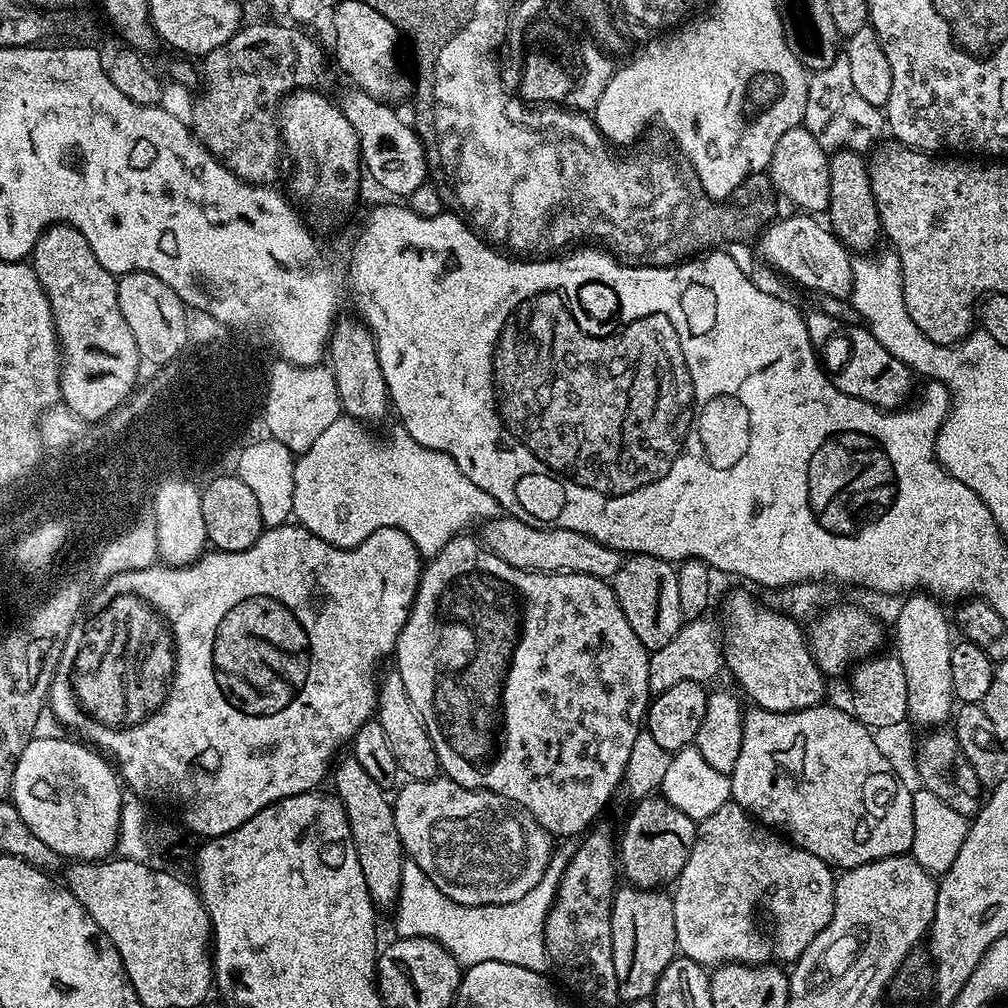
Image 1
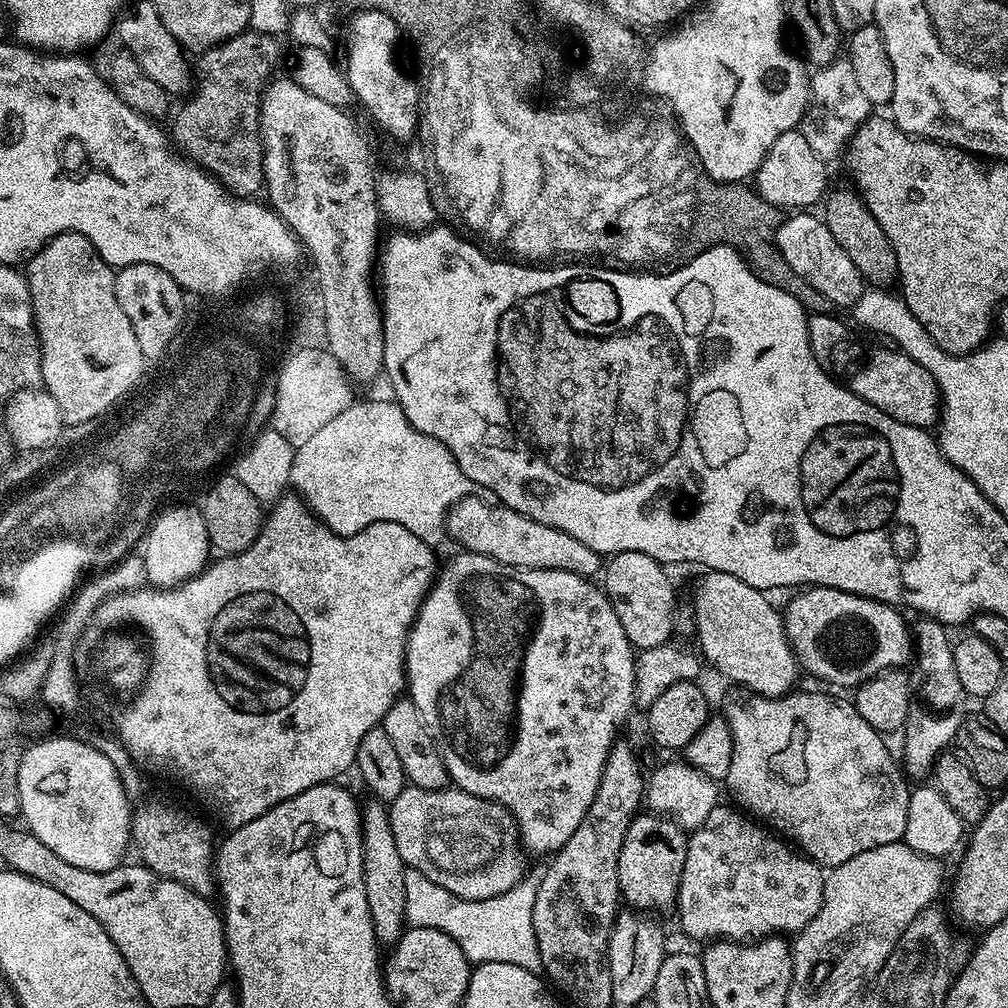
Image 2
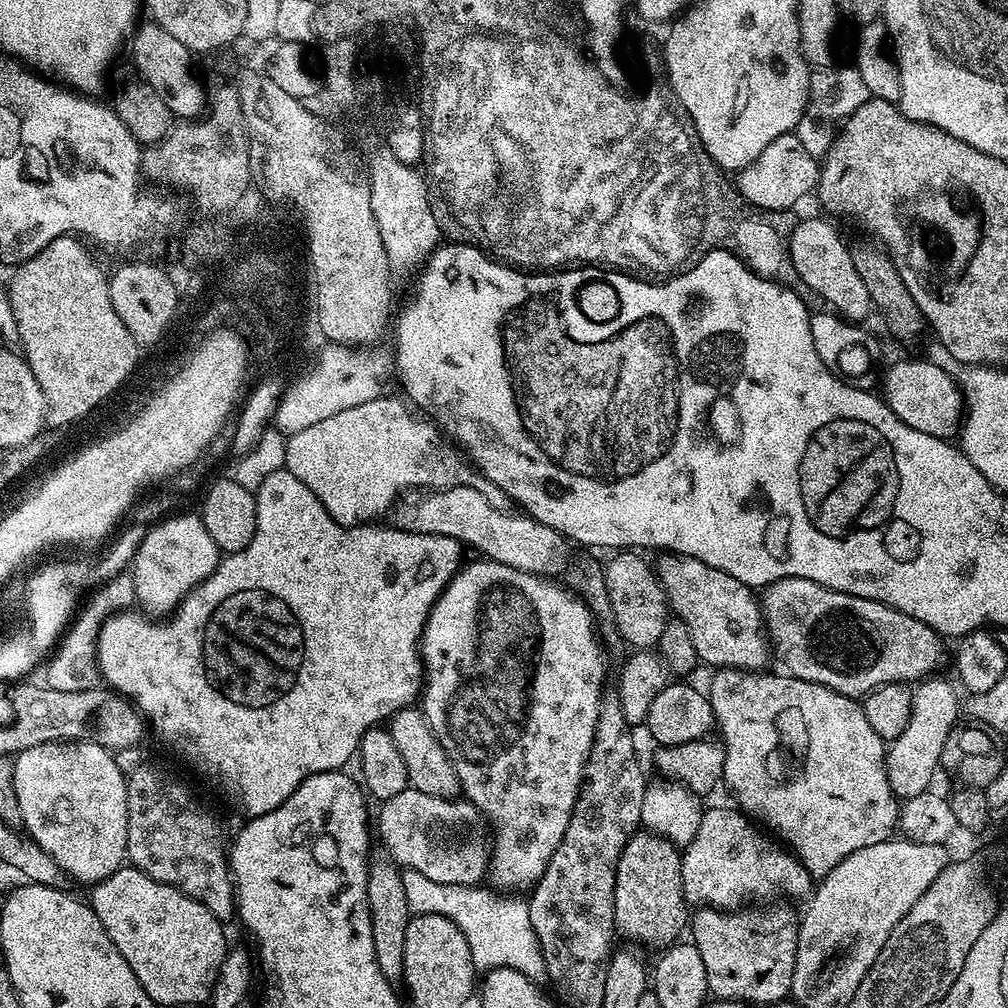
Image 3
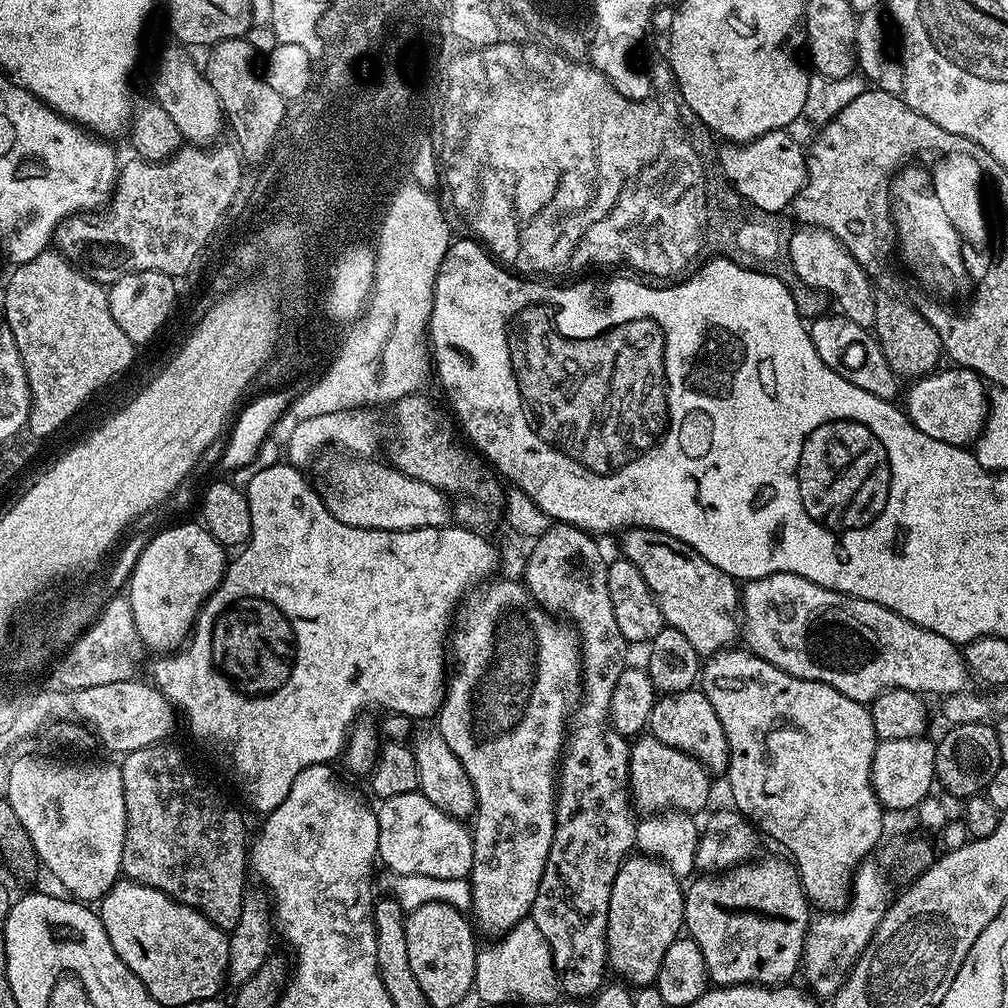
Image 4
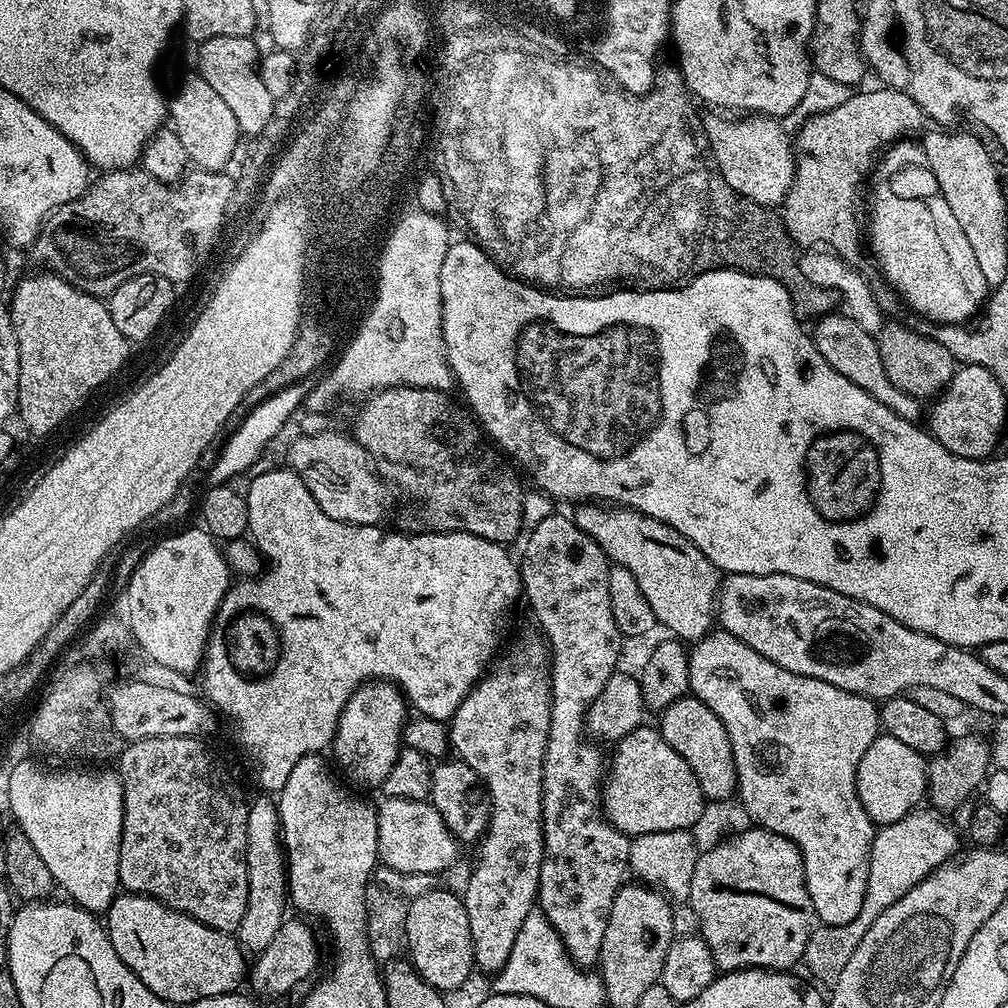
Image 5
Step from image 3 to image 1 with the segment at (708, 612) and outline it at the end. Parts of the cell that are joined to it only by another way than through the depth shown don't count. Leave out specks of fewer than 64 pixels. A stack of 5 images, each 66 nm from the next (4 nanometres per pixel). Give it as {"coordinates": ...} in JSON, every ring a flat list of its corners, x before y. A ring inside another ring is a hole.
{"coordinates":[[734,592,729,596,724,606,724,620,722,619,724,668,732,671,733,678,740,683,739,691,745,697,748,695,755,707,771,712,797,712,813,708,825,699,826,677,814,662,805,629,793,617,783,611,775,611,763,608,748,592]]}

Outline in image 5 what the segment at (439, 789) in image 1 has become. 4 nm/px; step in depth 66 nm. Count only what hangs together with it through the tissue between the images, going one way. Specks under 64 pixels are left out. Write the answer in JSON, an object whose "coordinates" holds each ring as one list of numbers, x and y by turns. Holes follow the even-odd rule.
{"coordinates":[[393,796,381,799,376,808,378,822,378,860,385,868,406,874,436,876,456,860,458,841,450,834,442,814,428,800,407,800]]}

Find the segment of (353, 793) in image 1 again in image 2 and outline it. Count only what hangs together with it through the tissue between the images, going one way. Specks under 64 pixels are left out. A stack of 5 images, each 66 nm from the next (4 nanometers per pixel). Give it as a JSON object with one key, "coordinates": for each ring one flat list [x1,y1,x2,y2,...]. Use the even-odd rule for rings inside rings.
{"coordinates":[[372,798,369,799,369,804,366,803,360,809,360,837,362,838,362,882,366,886,366,906,370,906,370,922,374,926,374,934,376,935,377,941,381,945,391,946,399,942,400,935,403,934,406,927,406,874,404,869,406,865,402,862,402,854,398,854,398,846,394,842,394,830,390,830,390,818,388,817,388,808,385,807,381,801]]}

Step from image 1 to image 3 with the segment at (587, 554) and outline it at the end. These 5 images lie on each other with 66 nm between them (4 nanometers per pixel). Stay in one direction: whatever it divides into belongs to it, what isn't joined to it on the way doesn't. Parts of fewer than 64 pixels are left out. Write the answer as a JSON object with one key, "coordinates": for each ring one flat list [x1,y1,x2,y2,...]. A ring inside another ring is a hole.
{"coordinates":[[455,484,453,488,404,494,391,509,391,523,403,532,429,532,454,538,462,546,468,547,469,544,481,557,502,566,514,566,514,570,556,576,556,573,563,573,567,569,570,544,563,534,527,514,515,516,512,512,503,512,495,508,484,495,481,489,461,484]]}

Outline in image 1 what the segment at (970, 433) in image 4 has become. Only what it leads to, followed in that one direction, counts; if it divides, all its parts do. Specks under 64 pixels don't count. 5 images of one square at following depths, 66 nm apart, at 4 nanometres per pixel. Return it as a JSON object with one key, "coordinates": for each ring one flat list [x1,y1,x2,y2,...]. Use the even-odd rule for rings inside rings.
{"coordinates":[[859,327,849,334,848,344,852,349,849,350,844,365,834,372,838,390,842,390,842,394,850,394,850,398,870,402,875,408,899,409,903,405,900,403,908,395,910,395,909,397,913,395,914,373,911,368,906,366,906,362,894,358,894,354,890,354,890,350,886,350,886,346,882,346,882,342,878,342,878,338,874,338,874,334,869,332,867,327]]}

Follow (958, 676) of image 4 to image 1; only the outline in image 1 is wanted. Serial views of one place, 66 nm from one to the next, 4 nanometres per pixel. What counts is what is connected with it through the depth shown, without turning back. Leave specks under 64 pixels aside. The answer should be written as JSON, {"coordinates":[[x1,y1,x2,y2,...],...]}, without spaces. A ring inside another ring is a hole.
{"coordinates":[[843,602,819,613,807,625,806,635,814,662,828,678,840,676,844,671,845,675,853,667,854,662,864,662,875,657,883,649,880,647,884,644,883,626,866,609]]}

